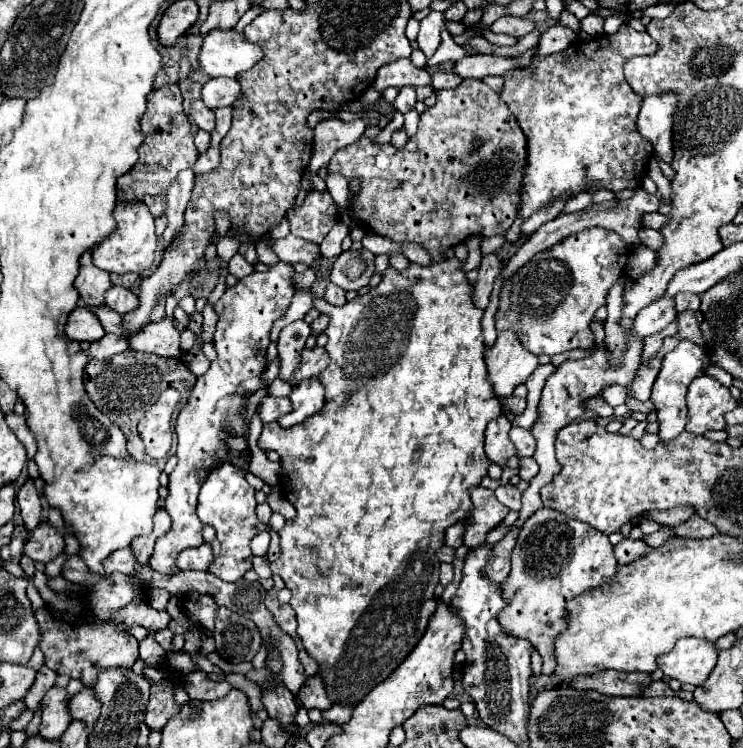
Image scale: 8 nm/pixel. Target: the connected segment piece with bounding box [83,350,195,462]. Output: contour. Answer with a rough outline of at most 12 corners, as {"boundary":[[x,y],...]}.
{"boundary":[[135,350],[89,360],[95,406],[149,462],[137,424],[165,388],[181,398],[195,374],[177,358]]}

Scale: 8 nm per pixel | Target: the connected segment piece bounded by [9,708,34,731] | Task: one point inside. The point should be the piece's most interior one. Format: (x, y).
(26, 715)

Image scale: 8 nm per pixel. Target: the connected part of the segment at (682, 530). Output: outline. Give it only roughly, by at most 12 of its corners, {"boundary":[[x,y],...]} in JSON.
{"boundary":[[695,514],[671,528],[679,538],[709,538],[717,534],[711,522]]}

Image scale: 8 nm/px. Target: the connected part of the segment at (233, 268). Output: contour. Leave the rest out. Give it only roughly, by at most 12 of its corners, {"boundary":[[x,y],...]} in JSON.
{"boundary":[[240,253],[228,263],[228,271],[240,280],[254,267]]}

